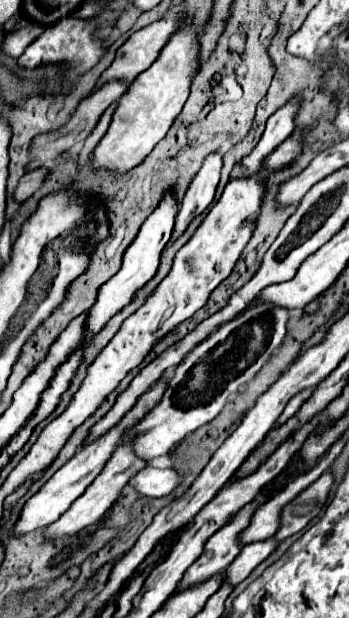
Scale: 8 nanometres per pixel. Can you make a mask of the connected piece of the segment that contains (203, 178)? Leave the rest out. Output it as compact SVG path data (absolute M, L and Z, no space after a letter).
M221 155L207 157L207 163L203 163L199 175L195 175L191 187L187 189L187 195L183 197L183 203L181 203L179 213L175 217L175 229L173 229L169 243L179 239L185 233L185 229L189 227L189 223L211 205L211 201L215 197L217 183L219 183L221 165L223 165Z

